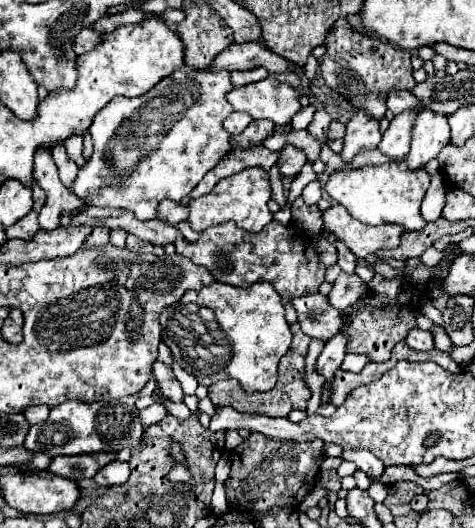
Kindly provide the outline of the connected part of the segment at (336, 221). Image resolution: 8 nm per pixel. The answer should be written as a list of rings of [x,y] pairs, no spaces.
[[[331,206],[323,212],[323,224],[341,238],[357,258],[367,258],[377,250],[399,246],[399,238],[405,232],[403,226],[397,224],[381,224],[369,226],[353,218],[345,206]]]

